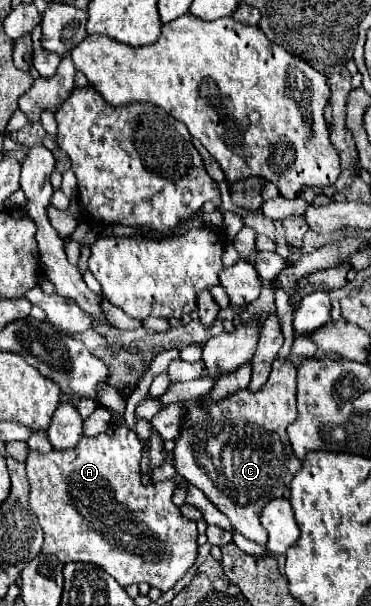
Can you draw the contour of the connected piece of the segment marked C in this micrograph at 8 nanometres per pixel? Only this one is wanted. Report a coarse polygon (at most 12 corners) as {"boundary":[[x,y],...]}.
{"boundary":[[296,368],[196,408],[176,472],[266,546],[260,512],[302,462]]}

